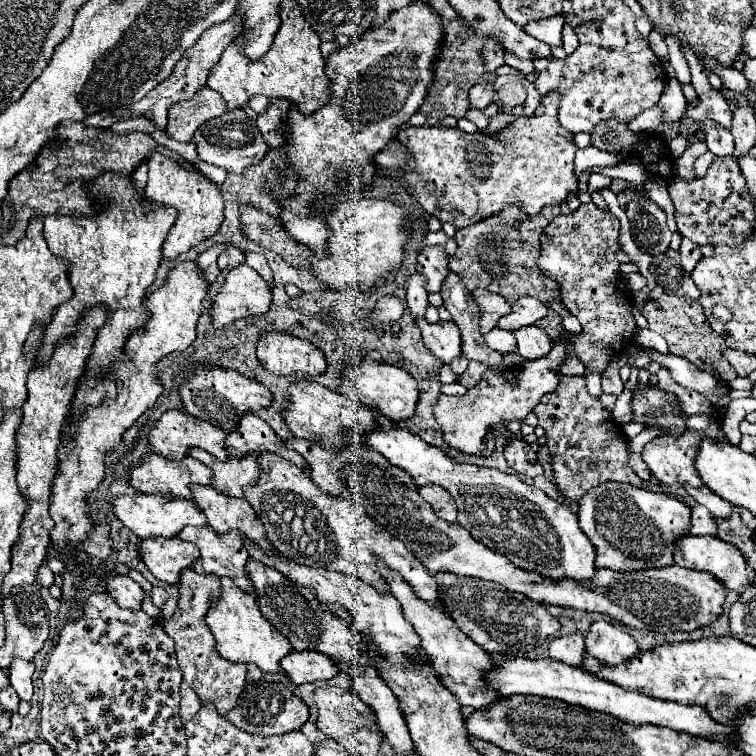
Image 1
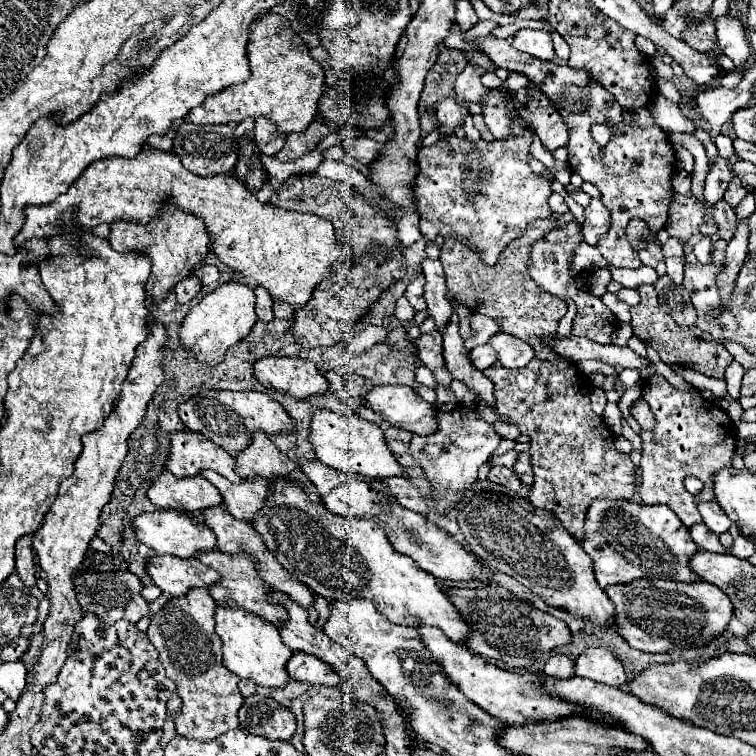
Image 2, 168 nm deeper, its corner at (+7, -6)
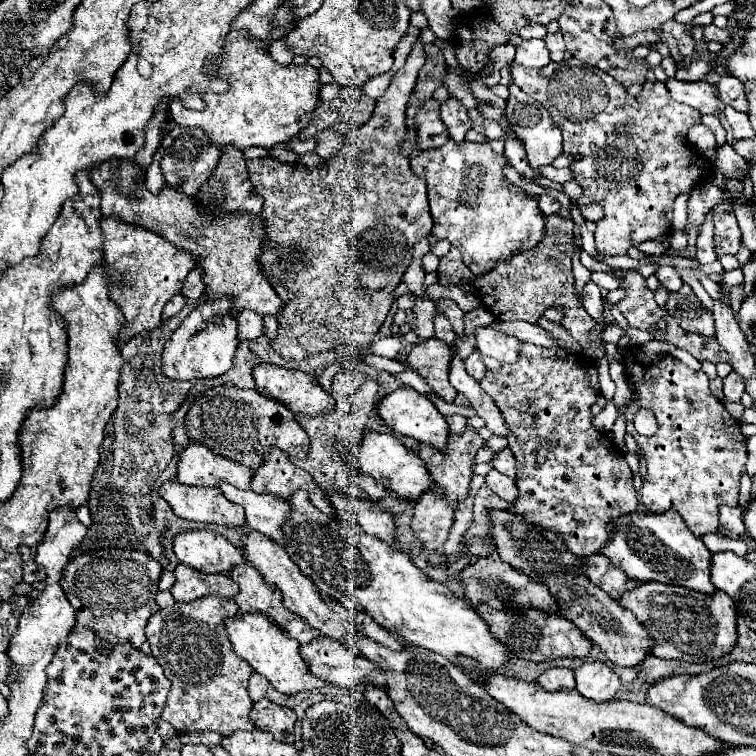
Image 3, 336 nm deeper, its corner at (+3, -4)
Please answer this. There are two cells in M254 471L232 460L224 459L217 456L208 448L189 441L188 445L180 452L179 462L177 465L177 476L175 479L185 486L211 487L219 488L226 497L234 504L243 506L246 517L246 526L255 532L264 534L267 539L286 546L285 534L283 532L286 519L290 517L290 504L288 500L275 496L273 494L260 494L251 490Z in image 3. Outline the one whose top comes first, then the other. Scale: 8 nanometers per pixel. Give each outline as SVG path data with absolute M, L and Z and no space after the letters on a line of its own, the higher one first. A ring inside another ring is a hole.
M190 440L188 445L180 452L175 479L185 486L219 488L221 483L229 482L239 490L250 490L253 476L254 471L250 468L241 466L237 462L232 462L232 460L224 459L222 456L217 456L208 448Z
M229 482L221 483L219 490L228 500L243 506L247 527L264 534L267 539L282 547L286 546L283 527L290 517L288 500L269 493L260 494L251 489L239 490Z

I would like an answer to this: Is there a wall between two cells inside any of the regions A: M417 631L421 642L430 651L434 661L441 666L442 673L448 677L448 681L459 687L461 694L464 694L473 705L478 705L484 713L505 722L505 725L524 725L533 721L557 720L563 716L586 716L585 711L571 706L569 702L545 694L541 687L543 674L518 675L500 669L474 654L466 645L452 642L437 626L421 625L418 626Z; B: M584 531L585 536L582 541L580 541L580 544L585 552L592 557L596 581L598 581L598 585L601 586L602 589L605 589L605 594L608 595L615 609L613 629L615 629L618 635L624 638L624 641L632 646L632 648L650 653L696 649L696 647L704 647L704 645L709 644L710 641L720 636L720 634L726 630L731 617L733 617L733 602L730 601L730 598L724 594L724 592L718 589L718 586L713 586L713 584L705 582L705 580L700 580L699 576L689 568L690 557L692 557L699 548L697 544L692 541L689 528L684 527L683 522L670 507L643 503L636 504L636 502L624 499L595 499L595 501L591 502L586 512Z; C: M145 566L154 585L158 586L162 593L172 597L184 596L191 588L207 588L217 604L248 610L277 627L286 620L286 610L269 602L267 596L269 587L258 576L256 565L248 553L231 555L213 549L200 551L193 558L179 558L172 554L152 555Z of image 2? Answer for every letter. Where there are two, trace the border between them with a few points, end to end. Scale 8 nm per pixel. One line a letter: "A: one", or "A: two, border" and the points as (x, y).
A: one
B: two, border (698, 579), (680, 581), (662, 577), (639, 578), (625, 583), (610, 584), (605, 589)
C: two, border (195, 557), (211, 567), (218, 575), (216, 580), (206, 587)

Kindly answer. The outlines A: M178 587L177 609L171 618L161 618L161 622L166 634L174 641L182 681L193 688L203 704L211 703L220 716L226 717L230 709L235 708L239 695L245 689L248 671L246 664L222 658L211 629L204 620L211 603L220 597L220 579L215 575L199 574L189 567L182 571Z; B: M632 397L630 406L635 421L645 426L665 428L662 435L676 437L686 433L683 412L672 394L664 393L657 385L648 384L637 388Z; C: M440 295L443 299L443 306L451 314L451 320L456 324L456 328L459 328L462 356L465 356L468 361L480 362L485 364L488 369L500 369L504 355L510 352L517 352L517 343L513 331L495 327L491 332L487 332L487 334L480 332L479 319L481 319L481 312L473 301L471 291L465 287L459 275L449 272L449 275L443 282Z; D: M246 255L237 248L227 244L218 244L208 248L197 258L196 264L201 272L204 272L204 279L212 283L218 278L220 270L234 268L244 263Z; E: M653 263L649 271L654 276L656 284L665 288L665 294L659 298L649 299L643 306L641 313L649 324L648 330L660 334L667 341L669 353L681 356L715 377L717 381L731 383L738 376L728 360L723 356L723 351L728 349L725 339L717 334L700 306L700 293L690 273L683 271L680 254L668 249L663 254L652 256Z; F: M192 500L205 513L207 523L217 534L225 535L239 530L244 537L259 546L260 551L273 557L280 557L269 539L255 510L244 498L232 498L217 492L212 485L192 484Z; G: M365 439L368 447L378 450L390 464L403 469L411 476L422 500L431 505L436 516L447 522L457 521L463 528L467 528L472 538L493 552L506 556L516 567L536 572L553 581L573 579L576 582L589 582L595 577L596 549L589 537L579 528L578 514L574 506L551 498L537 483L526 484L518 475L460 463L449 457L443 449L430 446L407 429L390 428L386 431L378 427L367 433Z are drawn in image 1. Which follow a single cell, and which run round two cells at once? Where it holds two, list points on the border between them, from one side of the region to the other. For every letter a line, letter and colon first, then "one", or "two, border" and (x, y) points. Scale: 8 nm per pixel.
A: one
B: one
C: two, border (484, 334), (482, 336), (484, 342), (492, 349), (504, 354)
D: two, border (227, 245), (216, 258), (217, 266), (220, 269)
E: two, border (666, 292), (668, 295), (678, 295), (689, 300), (698, 300)
F: one
G: two, border (418, 487), (425, 483), (441, 485), (448, 492), (456, 506), (456, 520)

